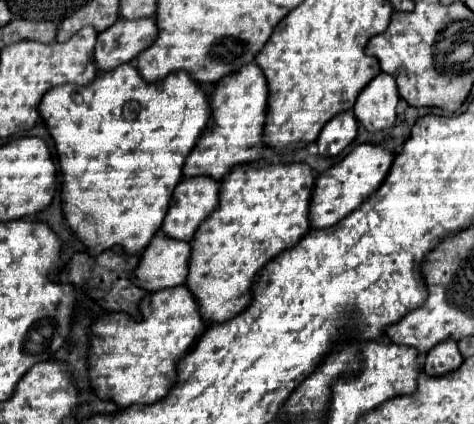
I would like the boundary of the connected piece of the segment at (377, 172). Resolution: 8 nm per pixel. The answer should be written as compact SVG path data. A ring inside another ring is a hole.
M362 143L356 145L340 163L332 165L328 171L318 175L316 193L312 193L312 227L324 229L328 225L336 225L336 221L344 219L360 205L364 205L386 179L392 161L394 153L384 149L382 145Z

